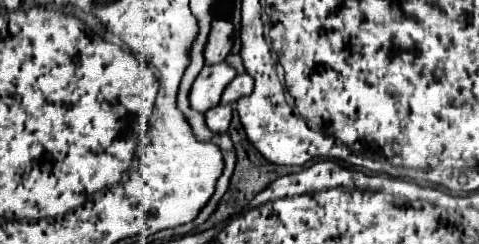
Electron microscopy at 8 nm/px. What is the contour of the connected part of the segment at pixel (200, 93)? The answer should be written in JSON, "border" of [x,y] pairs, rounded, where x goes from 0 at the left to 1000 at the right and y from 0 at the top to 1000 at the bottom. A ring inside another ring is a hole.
{"border":[[[470,254],[428,270],[415,295],[415,311],[407,320],[407,336],[399,352],[399,377],[395,377],[399,443],[407,443],[411,459],[432,459],[436,443],[453,434],[470,352],[486,320],[491,320],[491,287]]]}

